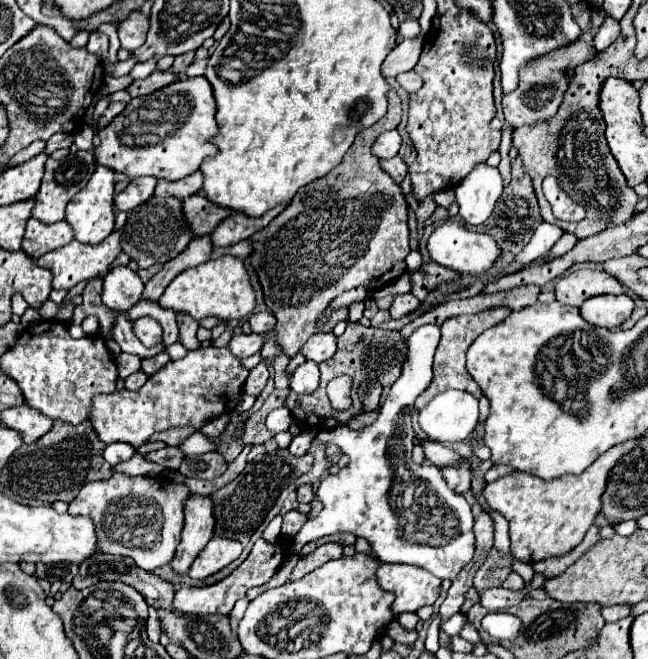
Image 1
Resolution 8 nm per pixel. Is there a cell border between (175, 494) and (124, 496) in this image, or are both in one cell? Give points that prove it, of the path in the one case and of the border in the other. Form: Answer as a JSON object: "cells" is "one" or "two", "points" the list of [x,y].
{"cells":"one","points":[[149,493]]}

